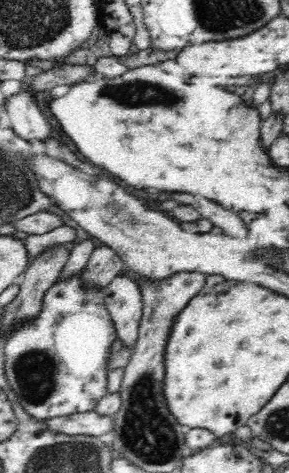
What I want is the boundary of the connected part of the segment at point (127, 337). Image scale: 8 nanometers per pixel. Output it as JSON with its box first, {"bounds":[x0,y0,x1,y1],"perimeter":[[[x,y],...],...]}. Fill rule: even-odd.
{"bounds":[103,274,143,346],"perimeter":[[[128,274],[117,276],[103,288],[105,307],[118,330],[120,342],[135,346],[143,316],[143,298],[140,283]]]}

